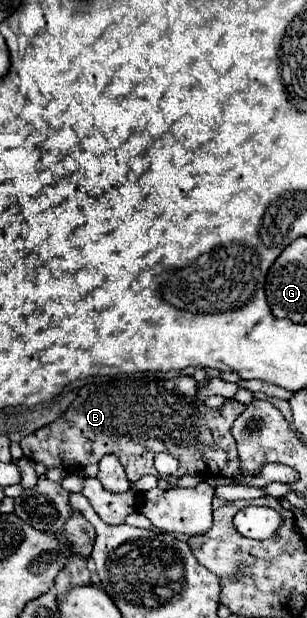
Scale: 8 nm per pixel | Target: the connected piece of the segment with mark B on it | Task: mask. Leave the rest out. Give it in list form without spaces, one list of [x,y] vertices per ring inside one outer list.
[[[123,376],[115,378],[111,382],[101,384],[87,384],[77,394],[77,404],[69,406],[63,416],[59,416],[55,422],[35,430],[33,434],[25,436],[19,444],[23,448],[25,458],[33,462],[41,462],[47,468],[63,468],[63,470],[75,470],[85,468],[87,464],[97,464],[105,454],[115,454],[125,472],[129,482],[137,482],[145,474],[155,474],[153,458],[157,452],[169,452],[179,460],[179,472],[181,474],[223,474],[223,476],[235,476],[239,478],[243,468],[239,468],[239,456],[237,456],[237,444],[231,436],[231,426],[235,418],[243,412],[243,404],[237,400],[227,400],[225,406],[217,410],[209,410],[203,402],[195,398],[197,382],[191,376],[177,376],[177,378],[155,378],[143,380],[137,376]]]

